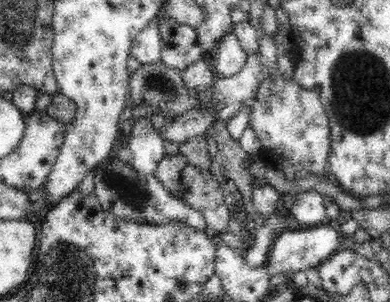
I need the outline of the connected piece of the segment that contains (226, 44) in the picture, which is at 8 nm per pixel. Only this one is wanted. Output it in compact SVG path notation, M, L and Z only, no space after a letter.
M235 33L225 34L217 48L218 54L216 54L216 60L214 61L216 75L228 78L240 72L248 54L242 49Z

